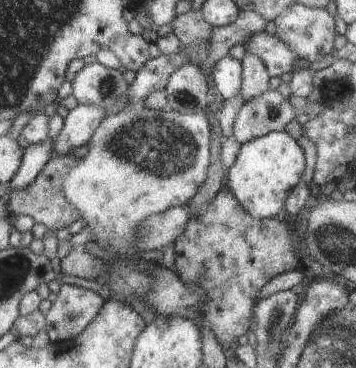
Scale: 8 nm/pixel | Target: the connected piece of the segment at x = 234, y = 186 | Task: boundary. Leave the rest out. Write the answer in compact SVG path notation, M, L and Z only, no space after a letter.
M271 132L241 145L236 161L227 169L225 186L254 218L283 216L289 192L301 181L305 154L297 140L287 132Z

